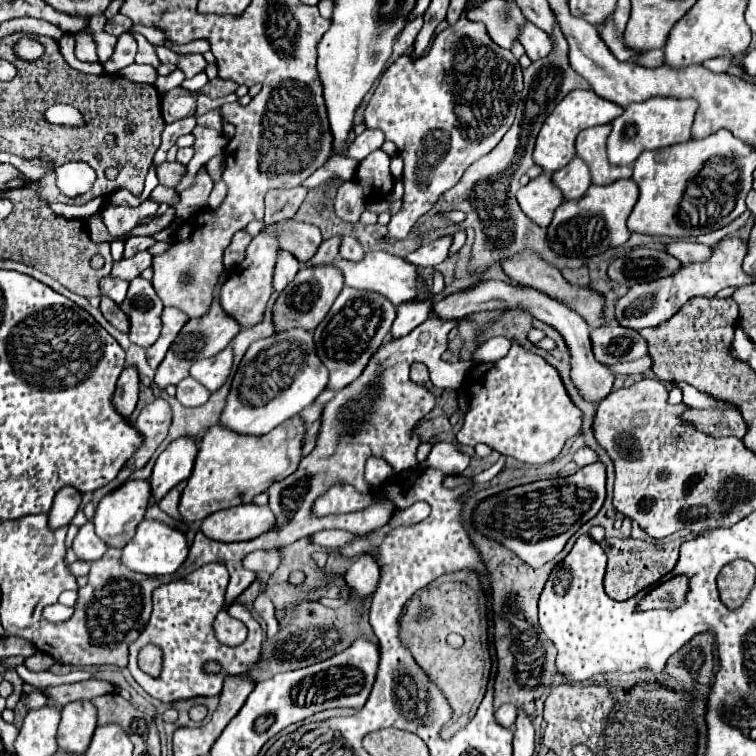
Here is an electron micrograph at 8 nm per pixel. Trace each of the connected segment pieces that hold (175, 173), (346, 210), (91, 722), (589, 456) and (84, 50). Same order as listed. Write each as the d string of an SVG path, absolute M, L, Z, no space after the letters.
M163 162L161 166L157 166L157 178L159 184L163 186L175 188L183 176L185 176L185 166L179 162Z
M345 182L335 198L335 214L345 222L359 222L365 210L363 190L355 182Z
M71 702L61 708L57 744L71 754L85 754L95 732L97 708L93 702Z
M581 448L581 450L575 452L573 460L575 460L575 464L577 464L579 468L583 468L583 466L587 466L587 464L593 464L593 462L597 460L597 454L595 454L591 448Z
M83 32L75 34L75 56L85 62L99 62L97 46L89 34L83 34Z

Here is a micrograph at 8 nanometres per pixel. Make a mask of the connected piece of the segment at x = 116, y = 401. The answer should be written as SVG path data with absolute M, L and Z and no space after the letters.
M125 368L117 380L116 390L112 403L115 412L119 412L123 418L129 418L137 404L137 390L139 390L139 378L135 368Z

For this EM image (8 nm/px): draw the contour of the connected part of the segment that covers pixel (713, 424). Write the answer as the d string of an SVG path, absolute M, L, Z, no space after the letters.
M687 408L681 414L689 426L697 426L697 430L709 436L735 436L743 438L747 424L743 422L737 410L719 410L719 408Z

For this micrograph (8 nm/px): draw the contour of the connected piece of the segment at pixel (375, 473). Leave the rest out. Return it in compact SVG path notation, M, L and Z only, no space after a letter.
M369 458L365 466L365 480L371 484L371 487L377 488L384 484L393 476L392 467L382 458Z

